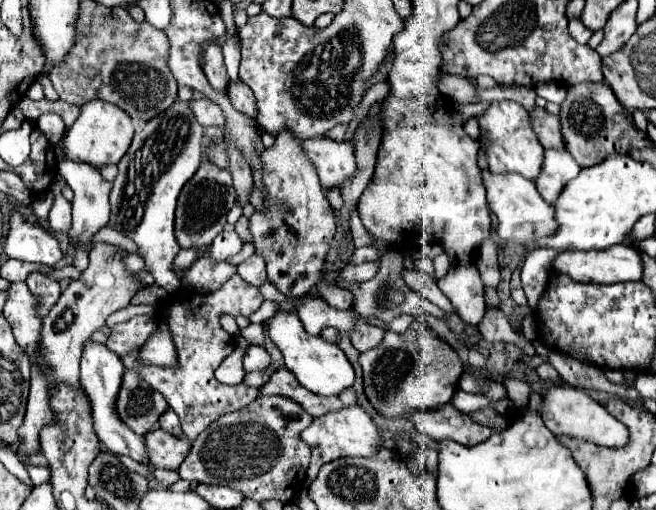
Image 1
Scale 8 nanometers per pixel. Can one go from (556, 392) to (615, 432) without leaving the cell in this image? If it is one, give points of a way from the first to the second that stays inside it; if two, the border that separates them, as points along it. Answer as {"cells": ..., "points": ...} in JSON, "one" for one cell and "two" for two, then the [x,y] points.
{"cells":"one","points":[[587,409]]}

